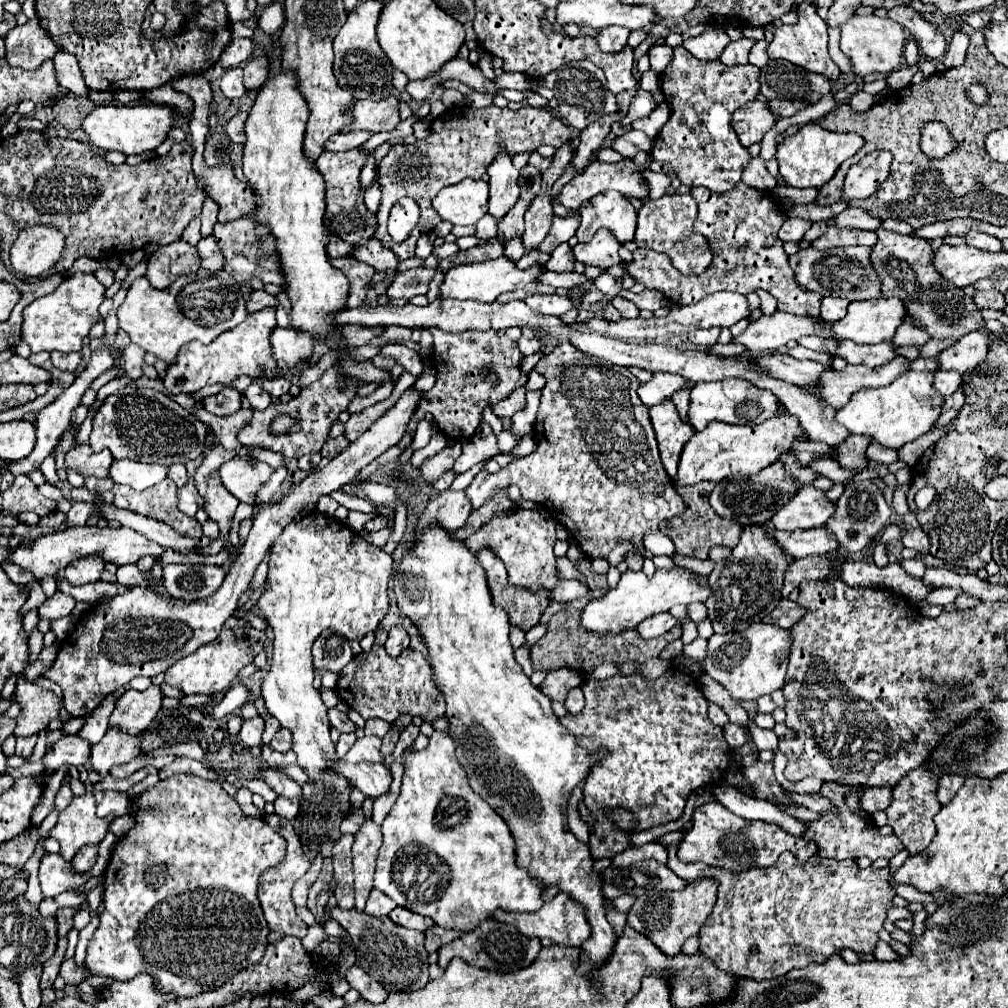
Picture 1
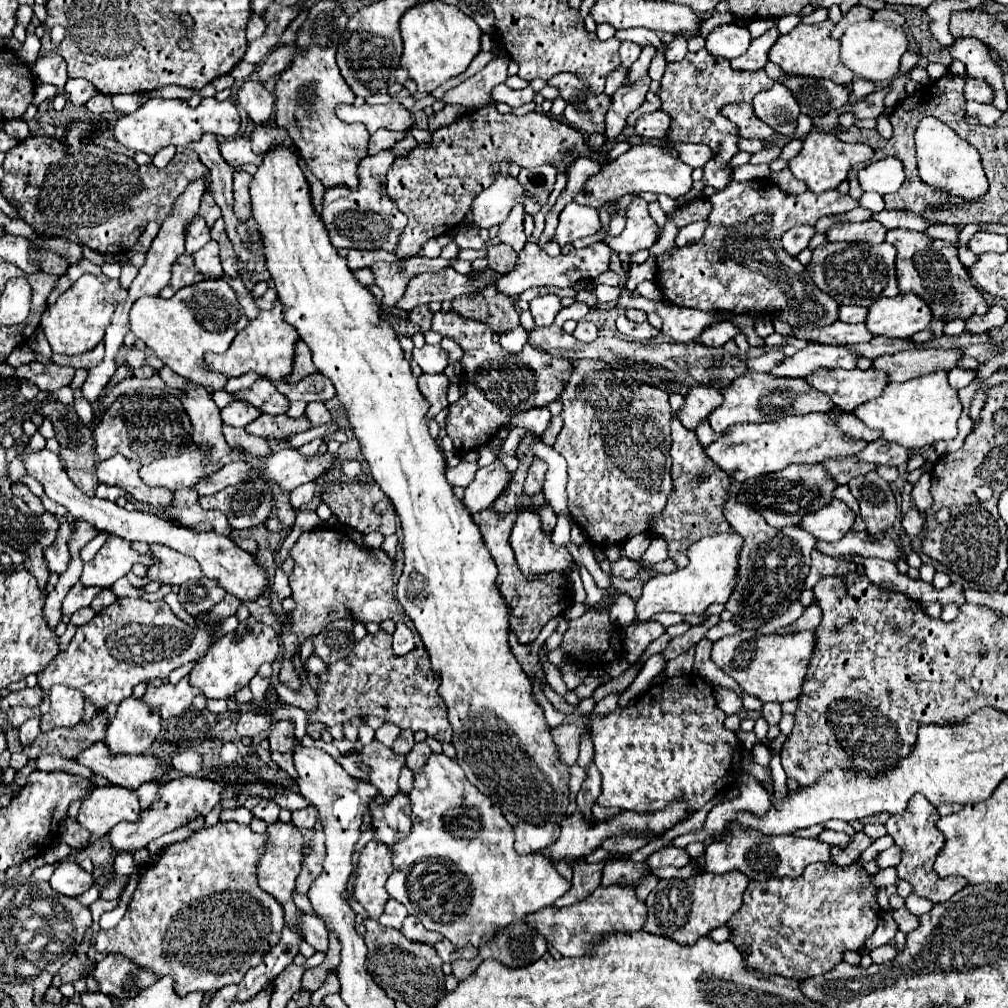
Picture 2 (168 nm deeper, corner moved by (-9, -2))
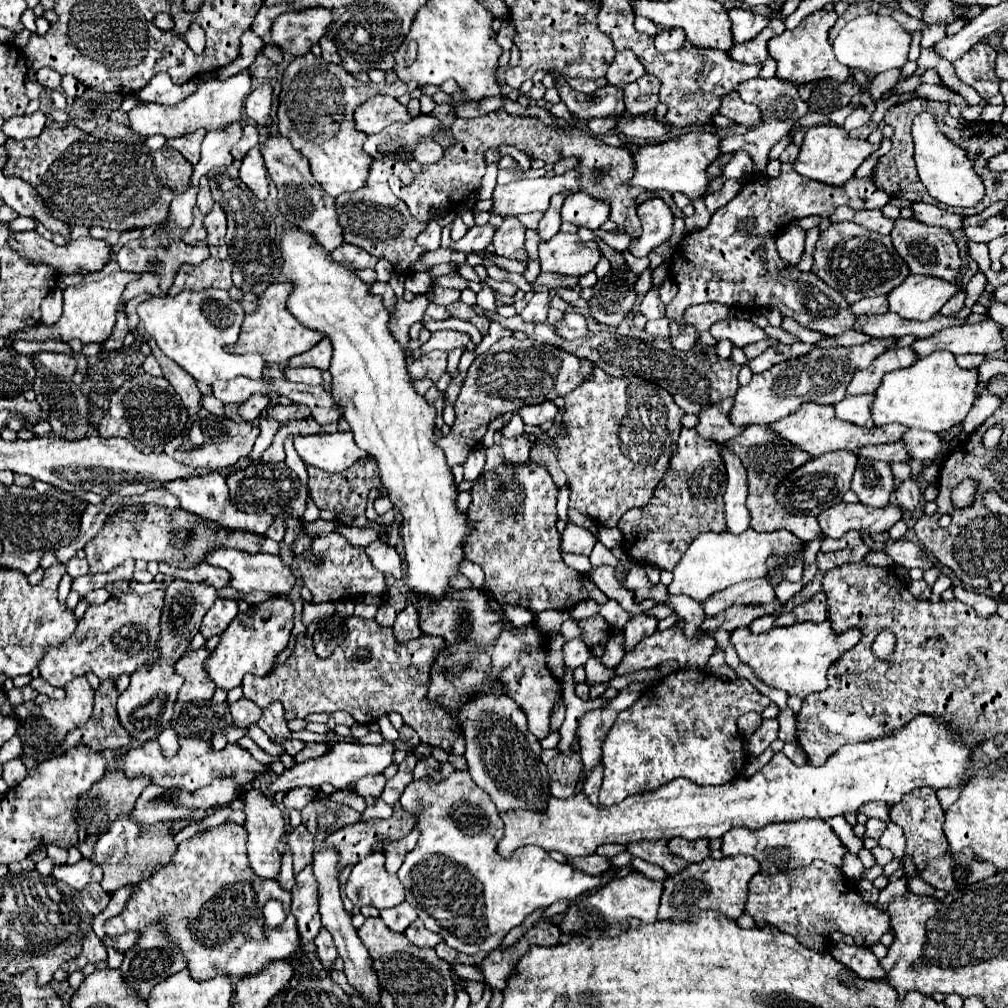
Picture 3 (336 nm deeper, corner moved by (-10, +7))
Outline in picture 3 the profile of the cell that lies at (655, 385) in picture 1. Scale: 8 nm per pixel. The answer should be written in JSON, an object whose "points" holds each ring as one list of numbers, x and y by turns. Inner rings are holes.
{"points":[[725,398,717,404,711,404,703,412,699,412,699,422,695,426,699,436,715,440,715,442,723,442,737,436,737,432,741,432,743,428,735,428,727,420,727,412,731,410,731,404,733,404,733,398]]}

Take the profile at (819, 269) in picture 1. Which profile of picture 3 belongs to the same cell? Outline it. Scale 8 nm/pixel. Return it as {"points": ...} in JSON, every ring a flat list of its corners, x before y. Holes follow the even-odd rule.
{"points":[[851,222,831,224,825,232,821,232,815,246,815,256,817,262,813,272,825,284,841,292,849,304,867,296,887,294,909,276,909,268,893,248,891,236,881,236]]}

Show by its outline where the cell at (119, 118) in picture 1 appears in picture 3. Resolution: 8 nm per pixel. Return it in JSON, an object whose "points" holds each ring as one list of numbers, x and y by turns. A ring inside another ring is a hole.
{"points":[[247,70,231,76,229,80,207,80,199,86,197,92,181,100,179,104,165,106,165,104,139,104,129,112,129,128,139,134,139,136,153,136,161,134,165,138,175,138,183,136,189,132,195,132,197,128,205,130,217,130,217,128,227,128,229,124,241,120,243,116,243,104,245,96,251,92,251,76]]}

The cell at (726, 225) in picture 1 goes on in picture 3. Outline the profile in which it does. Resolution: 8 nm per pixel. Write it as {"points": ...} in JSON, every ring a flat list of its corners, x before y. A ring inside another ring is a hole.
{"points":[[787,146,779,158,782,163,779,178,749,178,751,182,745,182,739,194,713,214,707,228,691,232,691,236,687,234,681,240,671,262,671,274,679,286,679,292,667,304,667,316,675,318,683,328,681,336,671,338,671,344,677,350,689,350,697,344,697,334,681,320,681,314,687,306,701,302,719,302,729,308,755,310,775,306,783,316,789,316,801,326,827,336,839,336,851,330,855,314,849,312,849,304,843,296,839,296,839,292,829,288,813,272,803,272,797,266,783,264,775,248,775,238,783,224,793,220,811,214,829,218,839,206,849,206,853,210,883,208,889,202,889,196,875,188,869,178,849,180,843,186,807,180,793,170,797,152,797,146]]}

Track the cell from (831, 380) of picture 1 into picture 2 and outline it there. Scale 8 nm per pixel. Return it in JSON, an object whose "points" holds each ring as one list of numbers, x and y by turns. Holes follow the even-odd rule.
{"points":[[958,347,952,349,912,349,912,351,898,351,892,355,882,355,874,359,874,367,888,373,890,381,902,383,916,379,924,373,944,369,950,371,958,365,964,353]]}

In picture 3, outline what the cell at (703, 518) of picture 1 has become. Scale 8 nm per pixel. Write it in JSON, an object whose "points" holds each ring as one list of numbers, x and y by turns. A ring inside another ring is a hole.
{"points":[[683,428,669,468,657,484,649,504,627,510,619,520,617,528,625,536,629,558,671,572,697,534,727,530,723,518,725,482,725,462,719,454,719,446,701,438,693,428]]}

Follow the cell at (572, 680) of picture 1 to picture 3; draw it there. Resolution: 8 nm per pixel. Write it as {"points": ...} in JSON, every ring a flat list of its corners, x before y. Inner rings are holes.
{"points":[[673,626,665,632,657,630,655,634,643,638,631,652,625,652,623,660,615,668,611,668,611,672,615,676,623,676,623,674,631,674,641,668,657,668,665,660,677,660,681,668,705,668,713,650,715,650,715,640,711,636,703,636,703,640,691,640]]}

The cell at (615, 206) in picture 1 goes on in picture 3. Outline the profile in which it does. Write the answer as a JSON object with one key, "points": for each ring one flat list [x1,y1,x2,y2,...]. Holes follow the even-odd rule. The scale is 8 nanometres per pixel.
{"points":[[645,200,637,208,639,220,641,220,641,236,631,240,629,252,637,258,647,256,655,246,665,242,673,232,673,212,671,208,661,200]]}

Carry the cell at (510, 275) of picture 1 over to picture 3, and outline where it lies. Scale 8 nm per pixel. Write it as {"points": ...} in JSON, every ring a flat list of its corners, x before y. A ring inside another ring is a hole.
{"points":[[559,232,547,242,539,242,541,272,579,278,593,272,601,256,601,248,595,242,581,242,577,234]]}

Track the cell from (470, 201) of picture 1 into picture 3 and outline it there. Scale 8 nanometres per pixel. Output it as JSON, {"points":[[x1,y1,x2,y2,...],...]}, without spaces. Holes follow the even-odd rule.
{"points":[[567,170,561,176,537,178,537,180,519,180,507,186,495,186,493,190,493,214,499,216,517,216,525,212,545,212,549,200,557,192,577,192,579,174]]}

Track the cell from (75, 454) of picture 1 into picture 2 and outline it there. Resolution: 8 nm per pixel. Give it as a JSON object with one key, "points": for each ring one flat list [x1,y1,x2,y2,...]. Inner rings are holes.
{"points":[[114,455,96,465,96,475,98,475,100,483,120,487,128,495,132,495,136,501,150,503,154,507,172,507,174,493,168,489,158,489,158,487,146,485,138,477,138,469,140,469,138,461,130,461,122,455]]}

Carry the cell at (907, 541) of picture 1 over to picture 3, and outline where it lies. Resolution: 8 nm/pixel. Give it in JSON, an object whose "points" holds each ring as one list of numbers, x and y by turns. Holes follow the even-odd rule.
{"points":[[905,480,899,488,897,488,897,502,901,506,901,510,917,510,921,506,921,488,917,480]]}

